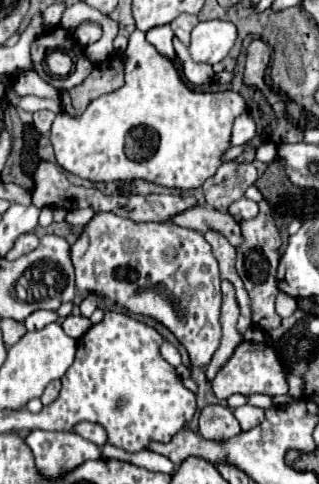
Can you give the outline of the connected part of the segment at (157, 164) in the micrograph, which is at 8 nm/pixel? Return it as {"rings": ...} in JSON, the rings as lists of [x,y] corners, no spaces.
{"rings":[[[135,29],[129,35],[125,49],[125,85],[113,93],[91,101],[87,111],[77,119],[61,113],[51,127],[51,143],[57,163],[73,175],[89,181],[125,181],[145,179],[163,187],[177,187],[183,191],[201,187],[205,179],[213,177],[223,165],[225,151],[231,149],[231,127],[237,115],[247,111],[245,99],[235,91],[197,93],[191,91],[177,75],[173,63],[159,55],[153,45],[145,41],[145,33]]]}

